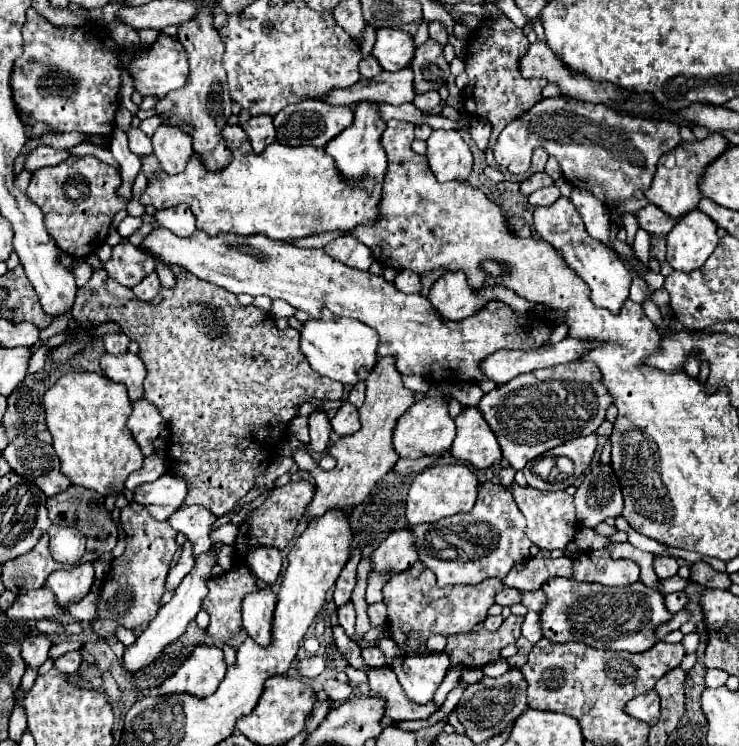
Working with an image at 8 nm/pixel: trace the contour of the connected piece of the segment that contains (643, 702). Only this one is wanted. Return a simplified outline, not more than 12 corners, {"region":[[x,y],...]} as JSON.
{"region":[[654,690],[640,694],[626,712],[652,726],[660,716]]}

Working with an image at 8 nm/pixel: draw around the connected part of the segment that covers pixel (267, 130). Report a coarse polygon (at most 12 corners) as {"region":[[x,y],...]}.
{"region":[[272,116],[250,118],[242,128],[252,150],[276,140]]}

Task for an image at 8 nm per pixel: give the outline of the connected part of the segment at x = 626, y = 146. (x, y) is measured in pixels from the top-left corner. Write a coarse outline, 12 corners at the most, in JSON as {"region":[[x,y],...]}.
{"region":[[542,98],[494,146],[510,174],[542,146],[616,208],[680,142],[668,120]]}

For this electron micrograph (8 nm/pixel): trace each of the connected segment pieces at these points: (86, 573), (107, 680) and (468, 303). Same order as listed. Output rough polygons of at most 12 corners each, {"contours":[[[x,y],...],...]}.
{"contours":[[[90,562],[52,572],[46,586],[56,604],[80,602],[92,586]],[[110,672],[102,674],[104,692],[110,702],[122,698],[118,684],[110,676]],[[446,272],[428,292],[428,302],[446,320],[472,316],[490,300],[518,314],[532,302],[486,284],[468,288],[464,272]]]}

